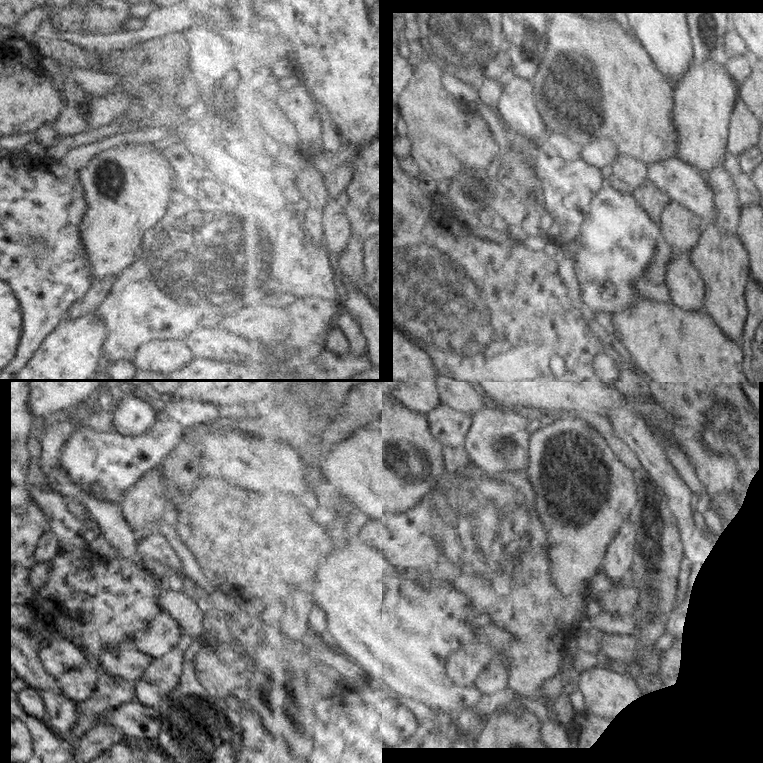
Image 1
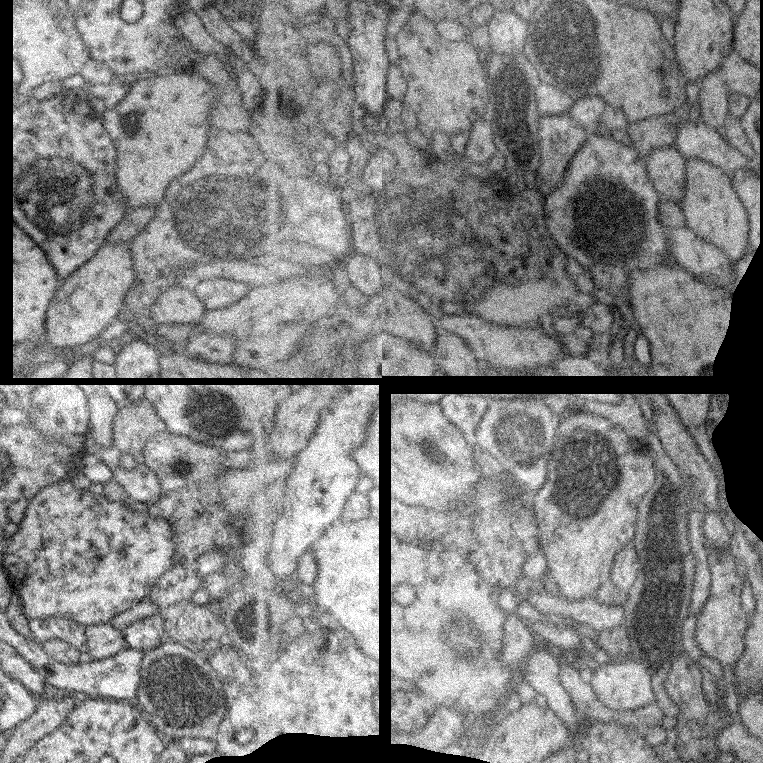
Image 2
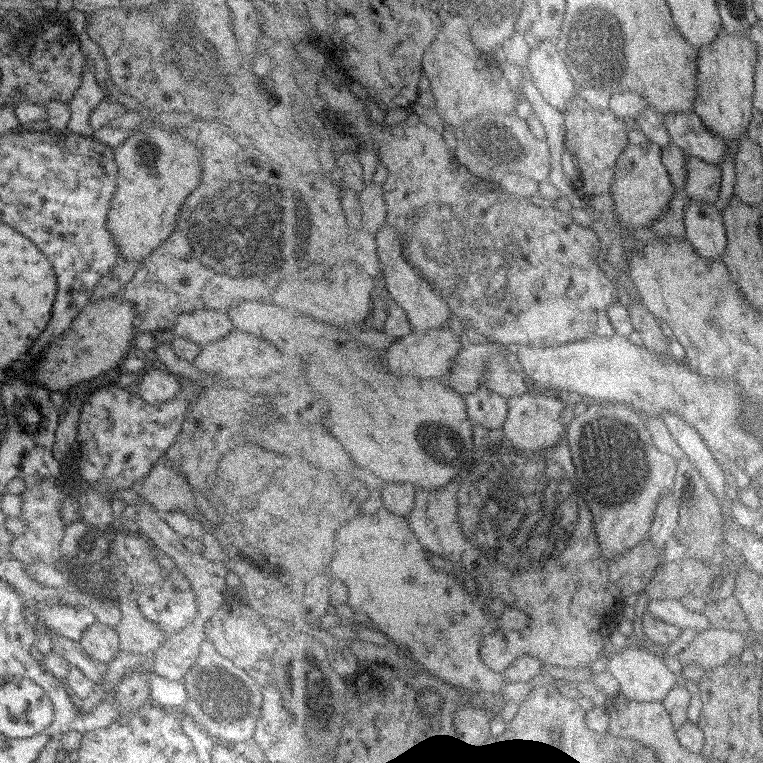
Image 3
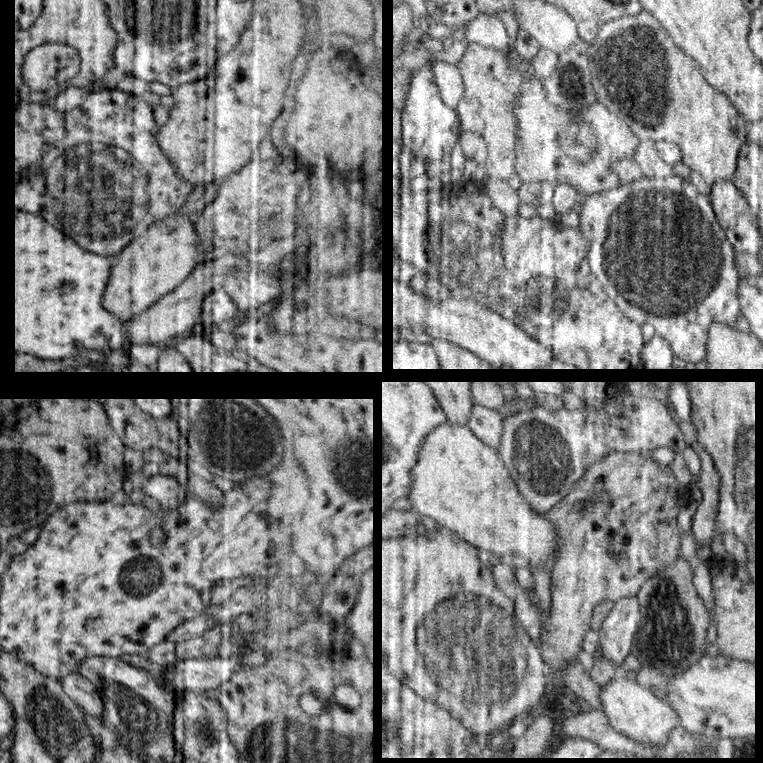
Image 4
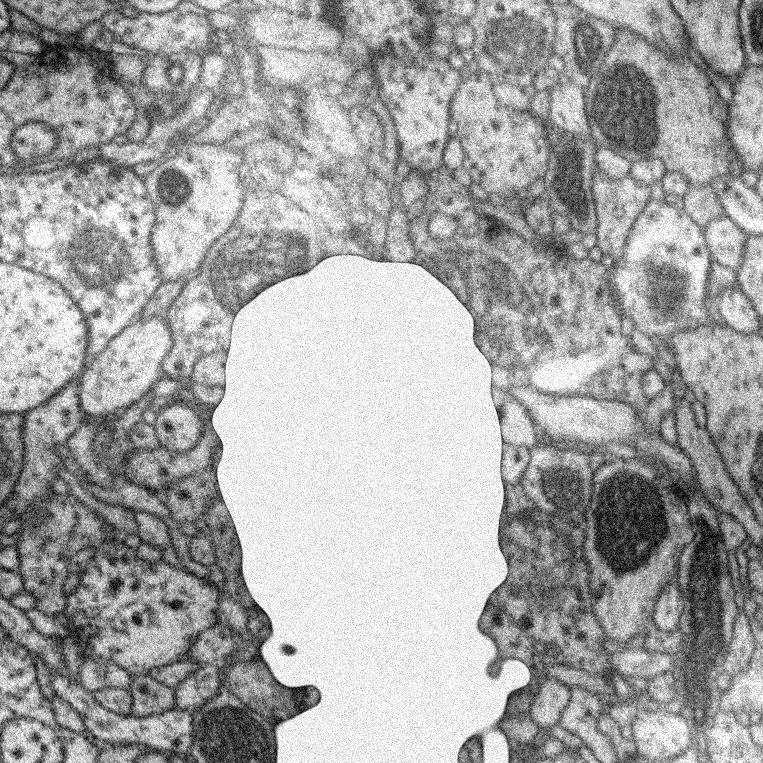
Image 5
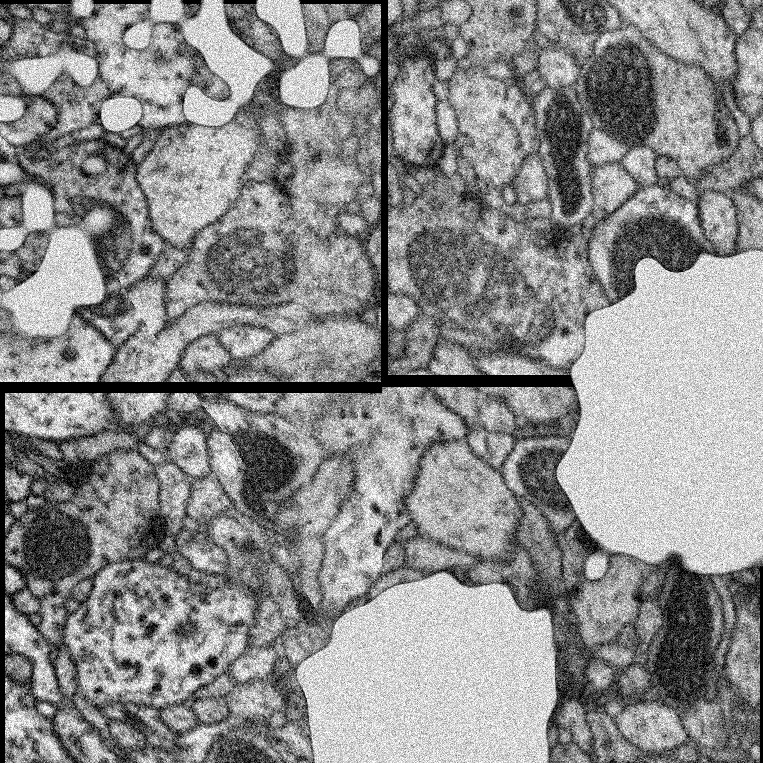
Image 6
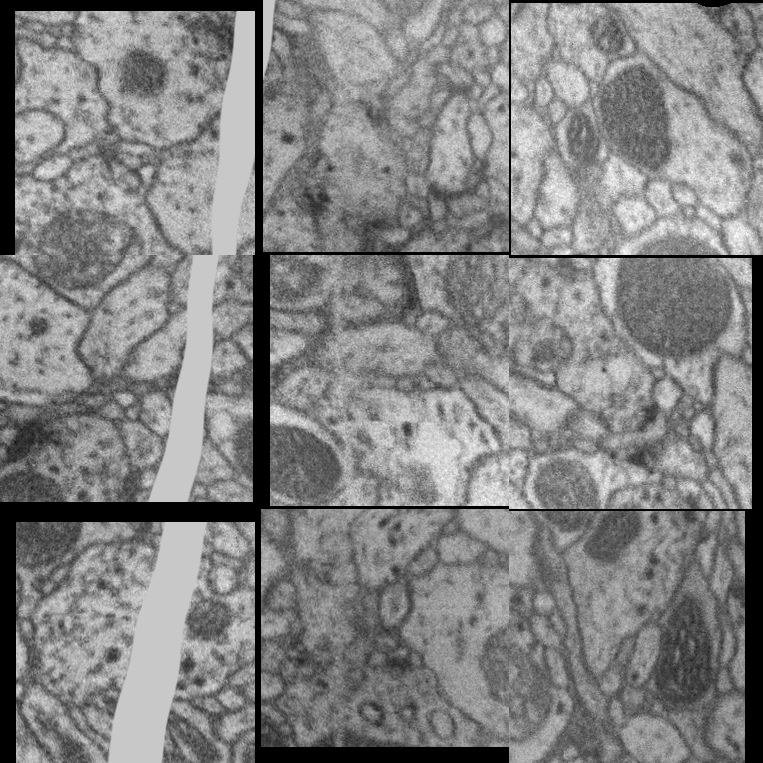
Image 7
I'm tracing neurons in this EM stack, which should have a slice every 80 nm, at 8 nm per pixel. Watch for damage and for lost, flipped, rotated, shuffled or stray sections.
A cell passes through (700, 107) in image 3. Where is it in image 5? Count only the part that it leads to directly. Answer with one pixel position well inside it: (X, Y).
(762, 104)

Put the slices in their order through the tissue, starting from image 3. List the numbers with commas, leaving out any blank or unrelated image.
3, 1, 5, 2, 6, 7, 4

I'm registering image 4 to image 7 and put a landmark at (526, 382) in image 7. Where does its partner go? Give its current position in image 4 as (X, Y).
(519, 334)

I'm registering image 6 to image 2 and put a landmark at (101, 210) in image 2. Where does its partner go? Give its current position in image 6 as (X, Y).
(130, 258)

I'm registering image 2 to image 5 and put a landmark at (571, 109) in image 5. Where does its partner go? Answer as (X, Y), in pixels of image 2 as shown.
(513, 42)

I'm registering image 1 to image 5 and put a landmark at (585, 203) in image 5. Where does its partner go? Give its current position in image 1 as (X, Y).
(535, 193)

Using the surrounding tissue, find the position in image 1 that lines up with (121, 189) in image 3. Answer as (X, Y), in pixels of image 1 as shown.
(84, 221)

